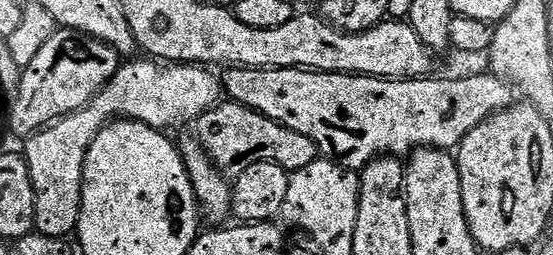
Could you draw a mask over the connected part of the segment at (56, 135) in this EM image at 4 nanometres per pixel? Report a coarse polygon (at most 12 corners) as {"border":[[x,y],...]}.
{"border":[[199,64],[121,65],[27,139],[36,230],[80,223],[90,144],[110,122],[167,131],[222,98]]}

